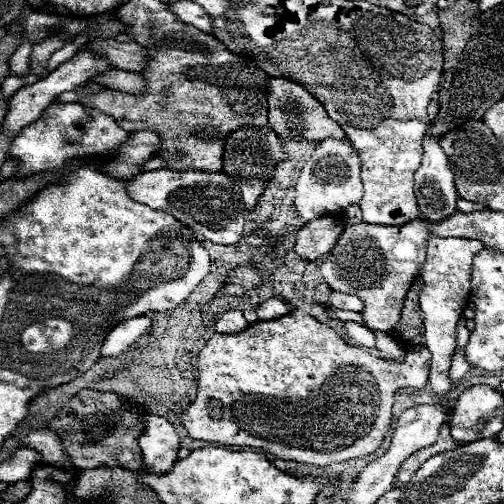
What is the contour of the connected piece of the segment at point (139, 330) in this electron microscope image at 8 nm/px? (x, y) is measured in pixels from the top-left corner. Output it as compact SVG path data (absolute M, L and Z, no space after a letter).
M138 315L132 319L124 319L120 321L104 339L102 347L100 347L100 357L118 357L124 351L130 349L130 345L142 337L144 333L148 333L148 329L152 327L152 319L148 315Z

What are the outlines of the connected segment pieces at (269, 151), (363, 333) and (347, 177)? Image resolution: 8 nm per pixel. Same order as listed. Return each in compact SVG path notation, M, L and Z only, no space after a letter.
M240 127L228 135L224 143L224 171L230 179L236 179L236 183L240 185L248 211L256 207L258 195L264 193L264 189L268 187L268 179L272 179L276 163L284 159L288 159L284 145L276 131L270 127Z
M352 321L352 341L358 343L358 345L362 345L362 347L368 347L368 349L376 347L374 333L368 327L364 327L360 323L354 323L354 321Z
M324 139L318 143L314 155L304 165L300 179L296 183L296 211L306 209L306 221L318 219L320 215L342 215L350 205L360 203L362 199L362 181L360 181L360 163L358 153L352 143L340 139Z

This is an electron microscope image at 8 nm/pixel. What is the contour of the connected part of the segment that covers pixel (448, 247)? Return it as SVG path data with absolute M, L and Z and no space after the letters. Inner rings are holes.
M430 237L426 247L426 263L422 265L420 277L424 281L424 289L420 293L420 309L424 311L424 337L426 347L432 353L428 389L430 393L442 397L438 405L452 409L452 401L446 399L452 383L448 379L450 361L456 349L456 323L470 299L470 281L472 281L472 259L478 251L484 249L484 243L478 239L440 239Z

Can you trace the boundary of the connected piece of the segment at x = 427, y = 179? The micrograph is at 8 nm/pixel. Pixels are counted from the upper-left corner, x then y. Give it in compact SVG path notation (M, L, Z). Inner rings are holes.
M426 133L422 141L422 165L416 171L414 191L418 197L420 213L430 221L442 221L456 211L458 193L450 171L448 157L440 147L440 141Z

